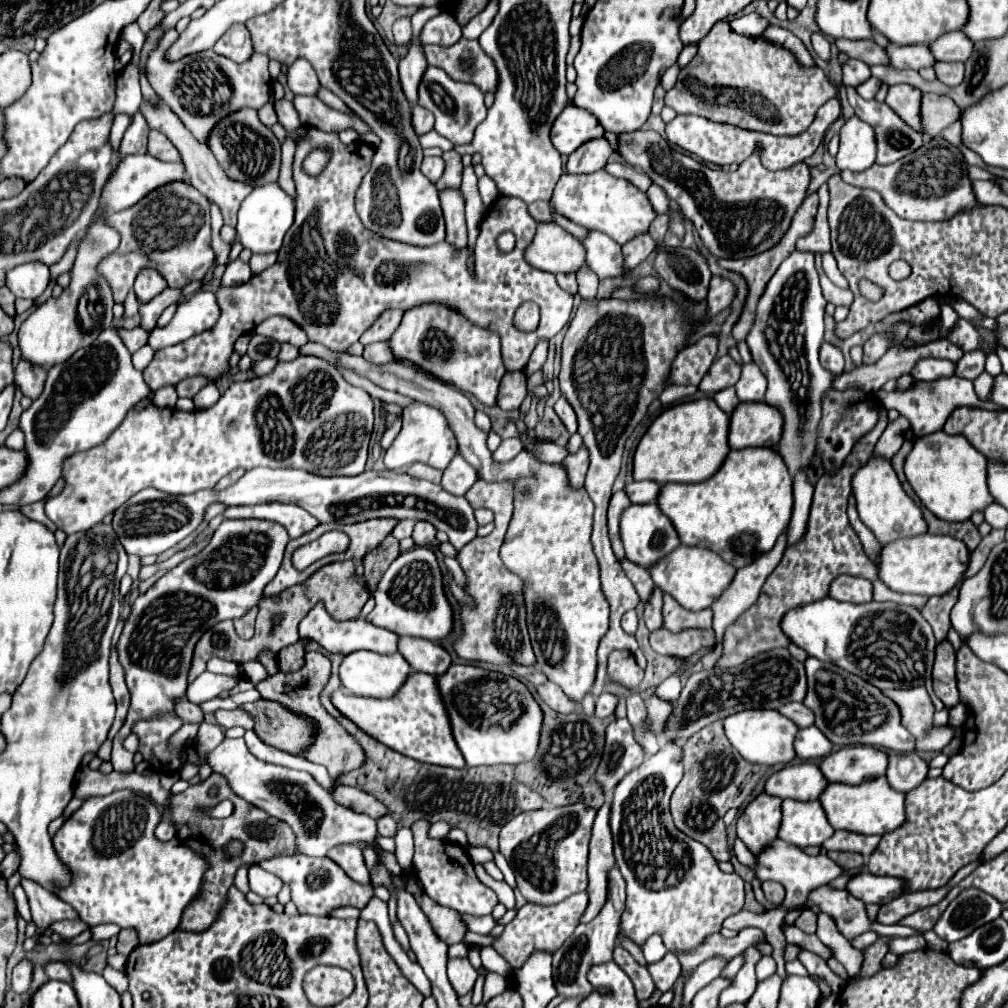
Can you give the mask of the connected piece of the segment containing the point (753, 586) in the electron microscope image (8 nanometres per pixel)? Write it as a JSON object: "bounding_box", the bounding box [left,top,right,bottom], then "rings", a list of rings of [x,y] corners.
{"bounding_box":[711,534,785,646],"rings":[[[781,534],[777,544],[773,546],[773,550],[765,552],[765,556],[759,556],[753,564],[737,570],[729,588],[711,606],[713,630],[715,630],[715,638],[717,638],[715,646],[721,644],[727,626],[733,624],[747,608],[751,608],[753,602],[757,602],[763,582],[773,572],[773,568],[777,568],[783,552],[785,552],[785,534]]]}

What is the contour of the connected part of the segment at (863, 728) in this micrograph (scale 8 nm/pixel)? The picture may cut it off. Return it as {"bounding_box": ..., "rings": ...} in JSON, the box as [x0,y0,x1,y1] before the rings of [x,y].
{"bounding_box":[803,658,915,752],"rings":[[[815,658],[805,660],[809,690],[803,700],[815,712],[815,726],[837,746],[869,744],[895,752],[915,752],[915,736],[901,726],[897,706],[883,692],[843,668]]]}

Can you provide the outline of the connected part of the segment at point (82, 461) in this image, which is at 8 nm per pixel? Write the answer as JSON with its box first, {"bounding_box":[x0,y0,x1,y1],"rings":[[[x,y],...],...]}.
{"bounding_box":[45,356,373,534],"rings":[[[301,356],[301,358],[295,358],[291,362],[277,362],[275,370],[265,374],[265,376],[257,376],[257,378],[243,380],[243,382],[233,382],[223,392],[219,402],[213,404],[207,410],[183,412],[183,410],[175,410],[175,408],[157,408],[155,404],[149,404],[145,410],[139,410],[139,412],[129,410],[129,414],[125,416],[121,426],[101,446],[95,446],[93,450],[87,450],[87,452],[73,454],[71,458],[65,460],[65,482],[67,482],[65,490],[61,494],[57,494],[55,498],[49,498],[49,502],[45,504],[45,514],[55,522],[57,528],[65,530],[67,534],[75,534],[75,532],[93,528],[109,512],[115,512],[121,504],[125,504],[133,494],[141,492],[143,488],[157,488],[157,490],[169,492],[169,494],[189,494],[189,492],[197,492],[199,488],[207,488],[207,486],[217,484],[221,480],[221,476],[229,474],[235,468],[245,468],[245,470],[251,470],[251,468],[257,468],[257,466],[299,468],[299,470],[307,470],[307,472],[313,472],[313,474],[319,474],[319,476],[355,476],[355,474],[361,474],[365,470],[371,430],[373,430],[373,398],[365,390],[361,390],[357,386],[351,386],[347,380],[343,380],[339,370],[333,368],[329,362],[325,362],[321,358],[315,358],[315,356]]]}

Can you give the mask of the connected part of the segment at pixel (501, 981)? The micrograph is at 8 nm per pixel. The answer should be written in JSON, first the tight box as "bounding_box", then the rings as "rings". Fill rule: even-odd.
{"bounding_box":[483,972,507,1000],"rings":[[[489,972],[485,978],[485,992],[483,992],[483,1000],[489,1000],[491,996],[497,996],[501,992],[507,990],[507,982],[505,976],[497,974],[497,972]]]}

